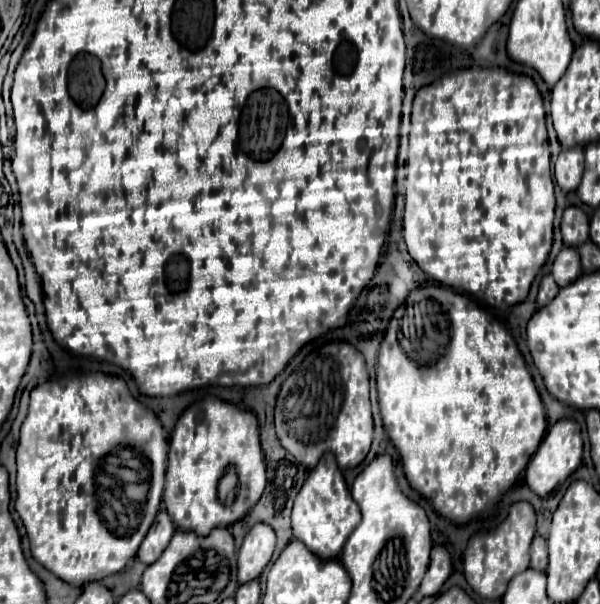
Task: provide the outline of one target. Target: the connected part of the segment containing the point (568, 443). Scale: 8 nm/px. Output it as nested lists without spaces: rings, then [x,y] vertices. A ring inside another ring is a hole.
[[[562,419],[556,425],[550,427],[550,431],[546,433],[544,441],[540,443],[538,451],[534,453],[534,457],[530,459],[528,467],[526,467],[526,485],[540,497],[546,497],[548,493],[552,493],[558,485],[562,485],[582,463],[582,435],[580,435],[580,425],[576,421],[568,421]]]

